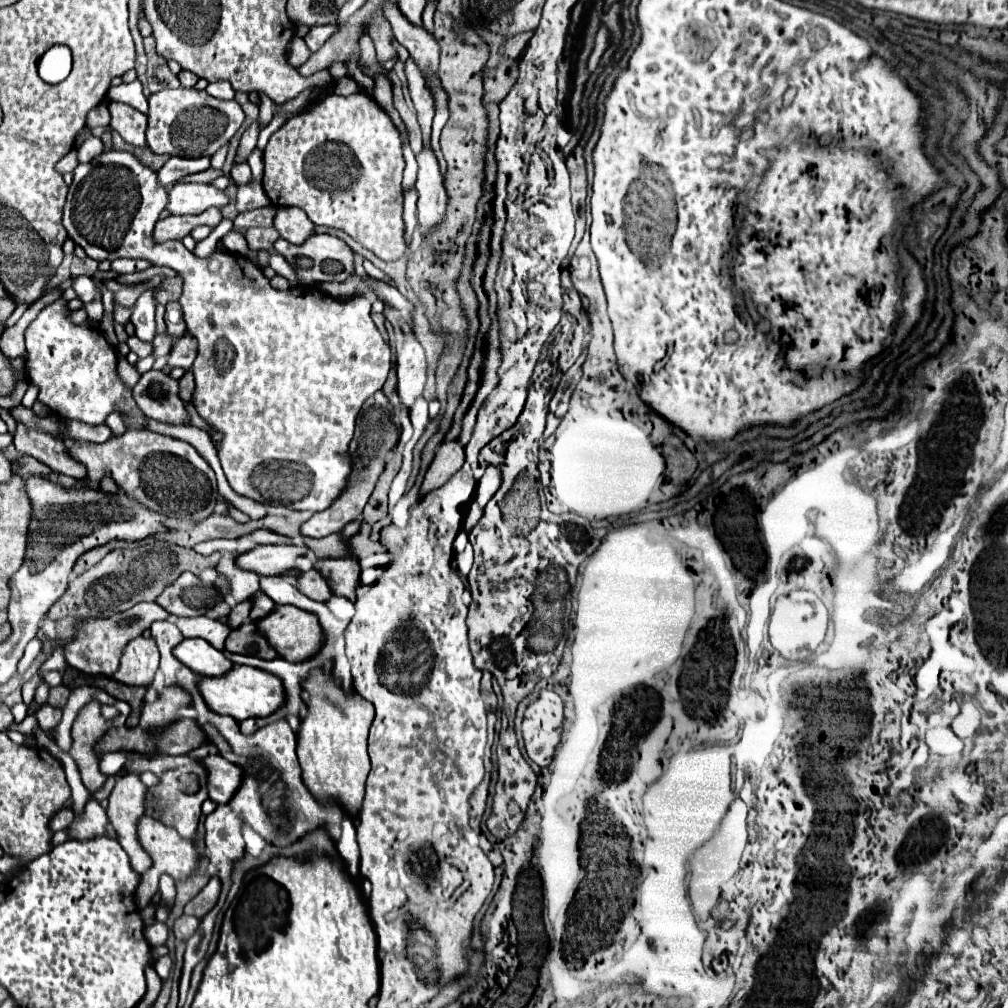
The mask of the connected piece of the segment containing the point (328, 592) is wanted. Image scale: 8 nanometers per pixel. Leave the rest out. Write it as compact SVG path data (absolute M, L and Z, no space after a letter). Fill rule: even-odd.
M318 570L302 572L298 576L298 580L300 580L298 590L316 602L326 602L332 596L332 588L328 586L328 582L324 580L324 576Z

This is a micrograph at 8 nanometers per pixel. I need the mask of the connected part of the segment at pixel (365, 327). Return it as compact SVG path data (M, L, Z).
M110 150L110 152L102 152L100 156L96 156L92 162L88 164L78 164L78 168L74 170L74 180L70 184L70 192L68 192L68 200L64 206L64 216L62 216L62 224L68 232L68 236L74 240L74 244L82 246L84 252L88 254L88 258L102 262L102 260L116 260L116 258L144 258L150 260L156 266L168 266L172 270L178 272L178 276L184 280L184 290L180 296L180 304L184 310L184 320L188 326L188 332L192 336L198 338L198 356L192 364L192 374L196 378L196 390L194 390L194 408L198 410L198 414L210 424L216 426L218 430L224 430L224 438L222 438L222 446L220 446L220 462L224 468L224 474L232 486L234 492L238 492L240 496L252 498L260 504L282 504L282 506L290 506L294 510L310 510L310 512L320 512L324 508L328 508L346 488L348 484L348 476L352 470L352 458L348 454L348 444L354 436L354 428L356 428L356 418L358 412L364 404L364 400L368 396L372 396L374 392L382 390L388 372L390 372L390 346L382 340L378 328L374 326L372 318L370 318L370 300L364 296L356 296L352 300L340 302L316 288L308 288L308 286L296 286L290 290L274 290L268 282L268 278L264 278L262 270L258 266L254 266L248 258L238 256L238 254L228 254L228 252L214 252L208 258L196 258L190 250L184 248L182 242L166 242L166 244L154 244L152 242L152 234L156 220L160 218L160 212L166 208L168 202L168 188L162 186L158 182L158 174L156 170L148 168L146 164L142 164L138 158L134 158L130 152L118 152L118 150Z

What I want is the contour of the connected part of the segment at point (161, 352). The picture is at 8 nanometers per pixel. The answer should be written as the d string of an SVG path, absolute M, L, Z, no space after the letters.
M158 334L156 338L154 338L154 356L158 358L158 356L168 356L170 354L170 350L172 350L172 346L174 346L174 336L170 336L170 334Z

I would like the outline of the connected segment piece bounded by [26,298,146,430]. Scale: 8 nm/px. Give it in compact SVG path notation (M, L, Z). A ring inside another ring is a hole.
M58 298L52 304L44 306L42 312L26 328L26 372L28 382L40 388L38 400L50 406L56 416L80 420L86 424L106 424L106 418L112 412L120 412L128 428L146 428L146 416L138 406L130 406L132 390L120 380L116 372L116 350L106 342L102 332L92 330L88 324L74 324L70 320L70 308L64 298Z

